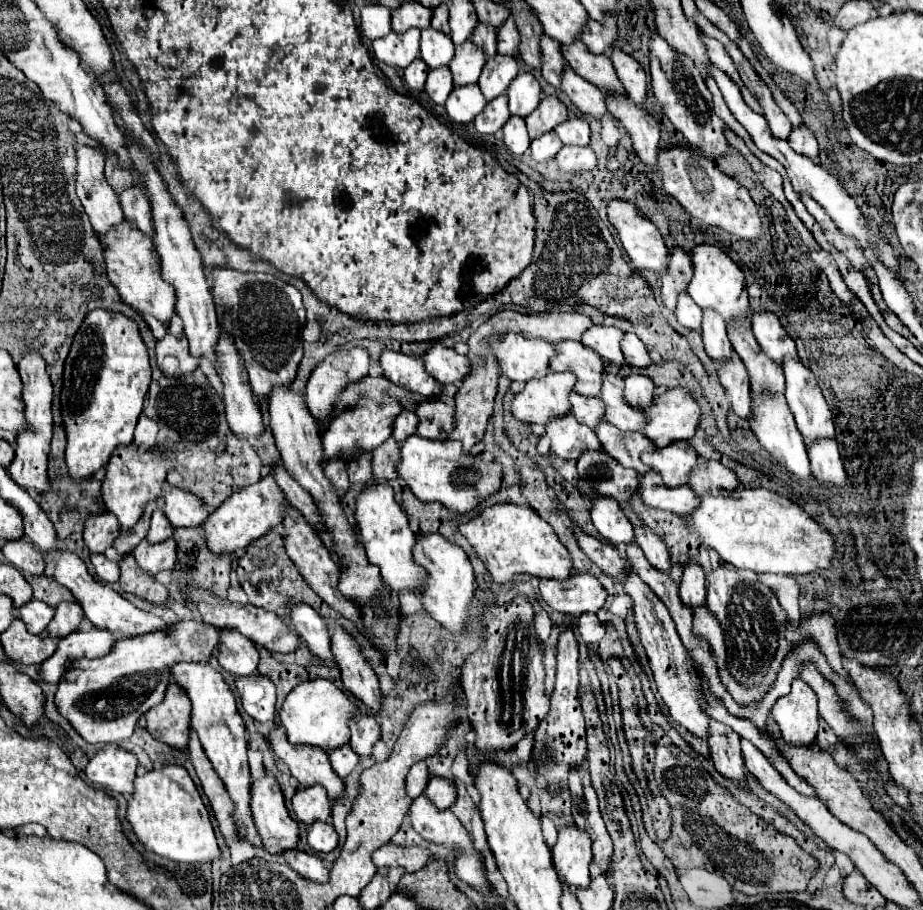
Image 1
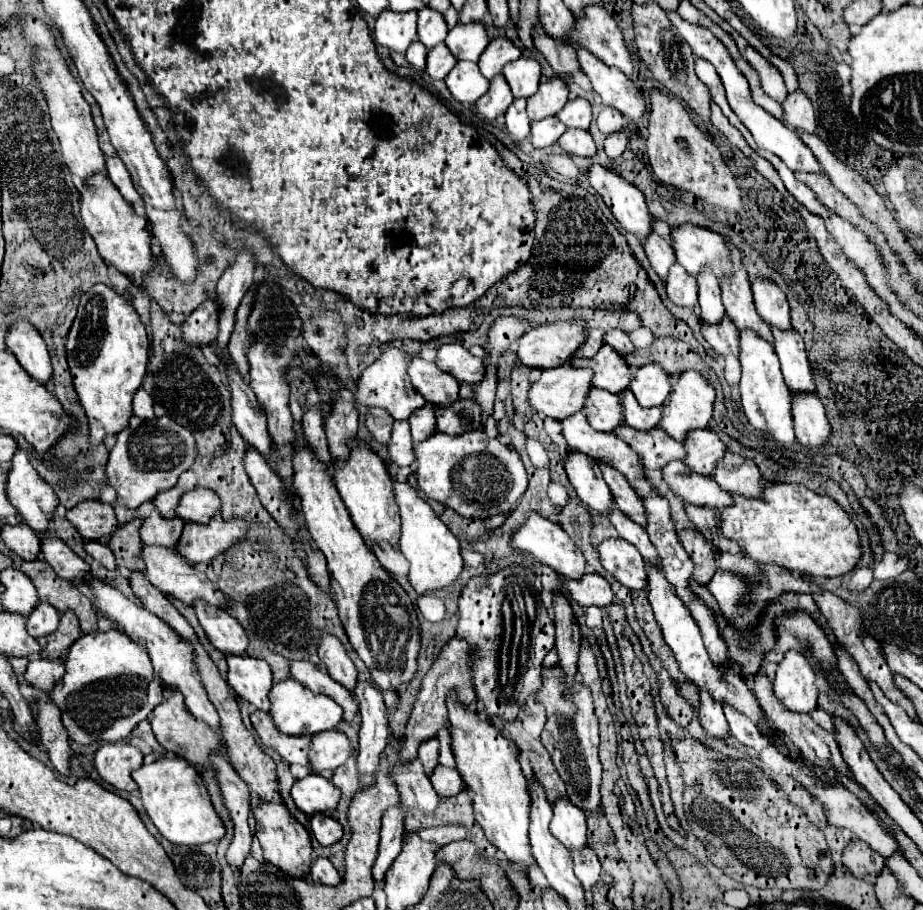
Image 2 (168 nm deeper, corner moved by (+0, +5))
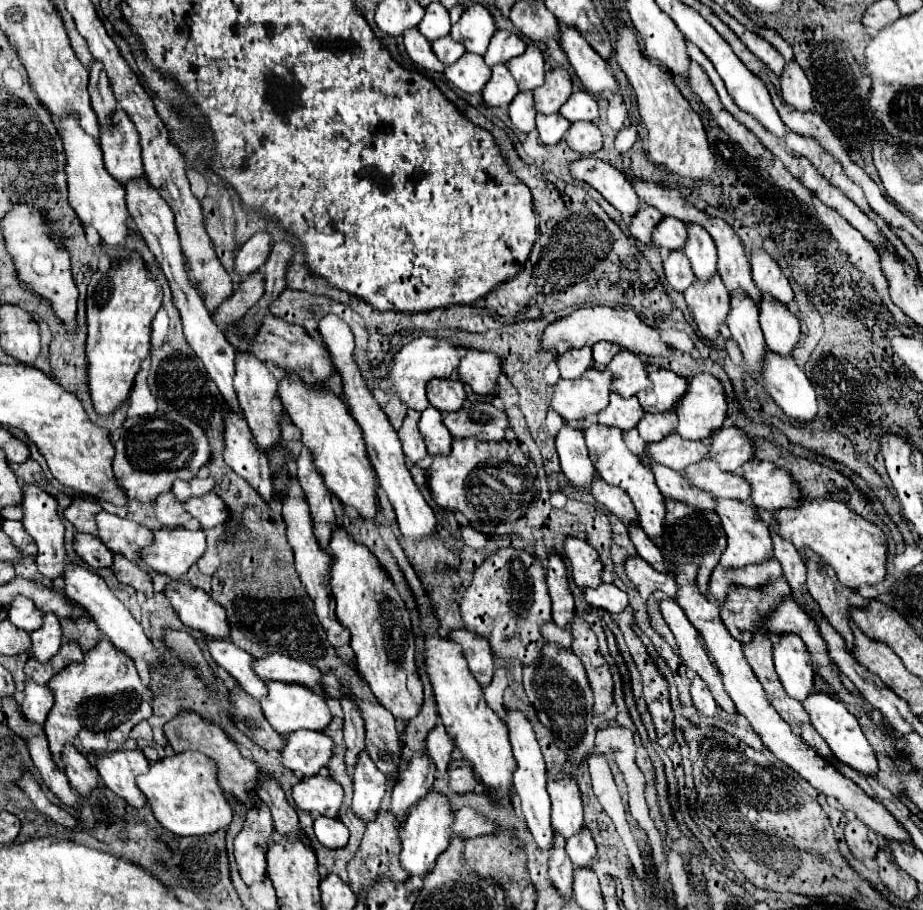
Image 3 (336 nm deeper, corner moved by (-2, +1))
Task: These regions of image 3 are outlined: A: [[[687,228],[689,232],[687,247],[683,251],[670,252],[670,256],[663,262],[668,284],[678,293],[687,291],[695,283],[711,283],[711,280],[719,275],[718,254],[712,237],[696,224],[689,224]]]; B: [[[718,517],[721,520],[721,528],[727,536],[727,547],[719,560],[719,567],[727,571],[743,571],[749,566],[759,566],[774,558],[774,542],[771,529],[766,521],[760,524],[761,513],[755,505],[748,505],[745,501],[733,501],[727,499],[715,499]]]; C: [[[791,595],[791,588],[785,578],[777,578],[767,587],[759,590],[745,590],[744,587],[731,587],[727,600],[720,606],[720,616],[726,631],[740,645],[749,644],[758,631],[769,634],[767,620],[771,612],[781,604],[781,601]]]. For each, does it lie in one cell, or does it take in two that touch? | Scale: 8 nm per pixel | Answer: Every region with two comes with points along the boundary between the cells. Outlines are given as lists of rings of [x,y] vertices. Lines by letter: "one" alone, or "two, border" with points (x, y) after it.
A: two, border (683, 251), (691, 267), (697, 282)
B: one
C: one

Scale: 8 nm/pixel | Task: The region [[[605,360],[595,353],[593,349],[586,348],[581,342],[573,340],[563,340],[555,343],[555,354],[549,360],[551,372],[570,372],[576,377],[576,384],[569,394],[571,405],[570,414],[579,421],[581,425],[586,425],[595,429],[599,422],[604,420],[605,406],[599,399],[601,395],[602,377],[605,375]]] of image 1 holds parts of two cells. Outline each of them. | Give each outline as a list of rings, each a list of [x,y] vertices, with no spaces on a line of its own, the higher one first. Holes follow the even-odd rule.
[[[563,340],[555,343],[555,354],[549,360],[551,372],[570,372],[576,377],[573,390],[579,395],[599,397],[605,360],[581,342]]]
[[[573,390],[569,394],[569,402],[571,416],[575,417],[581,425],[594,430],[599,422],[604,420],[605,406],[599,397],[579,395]]]

